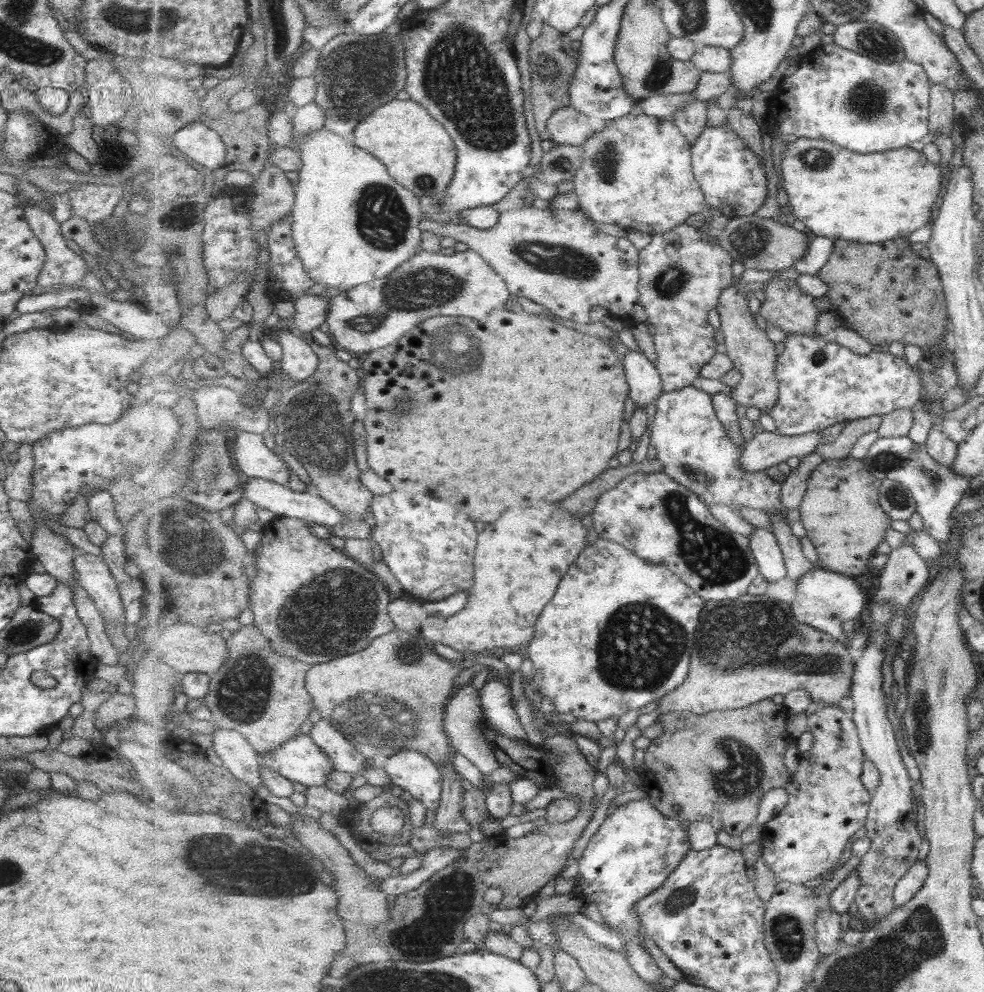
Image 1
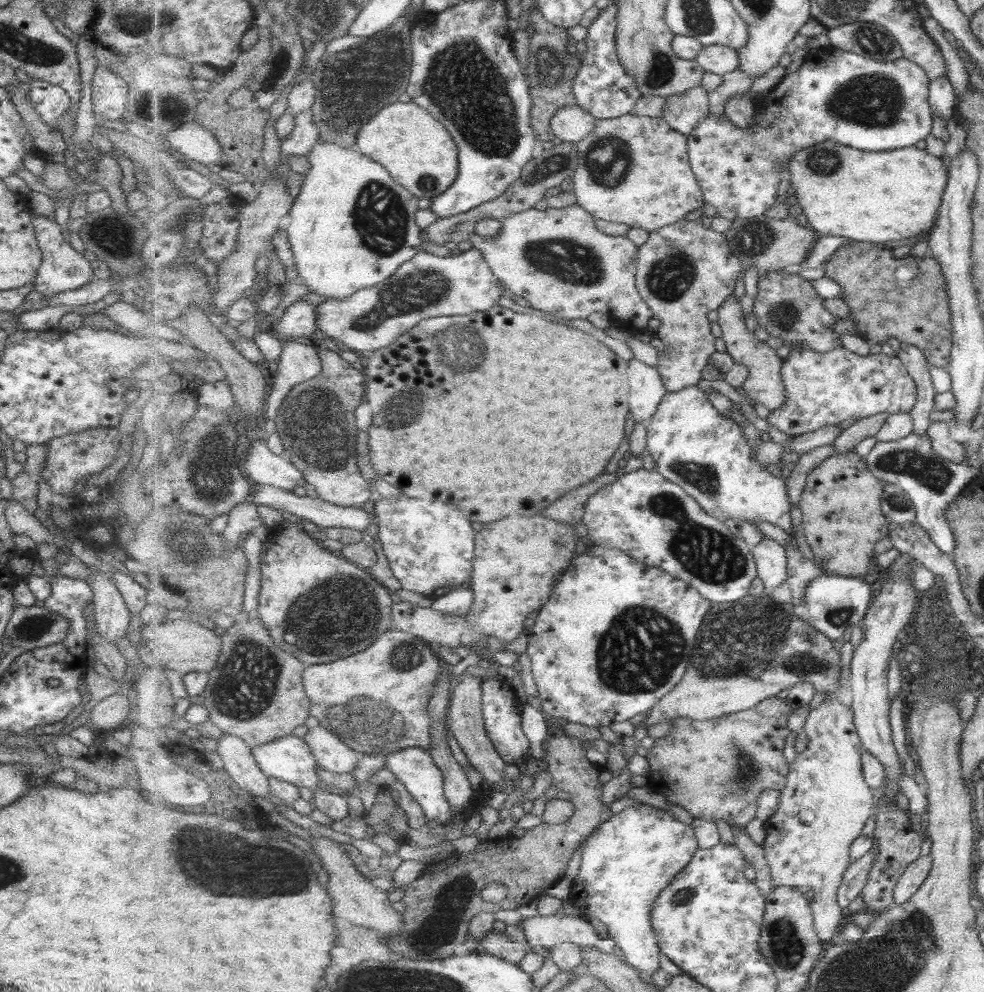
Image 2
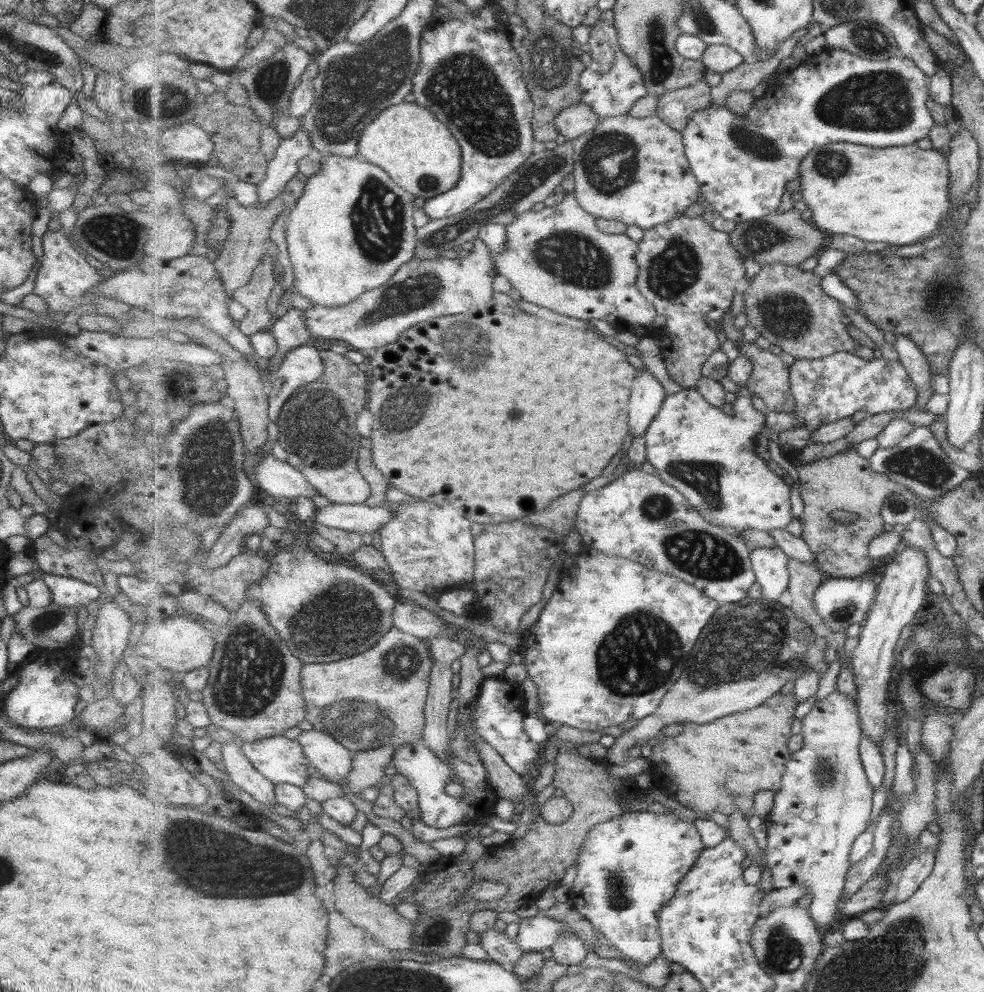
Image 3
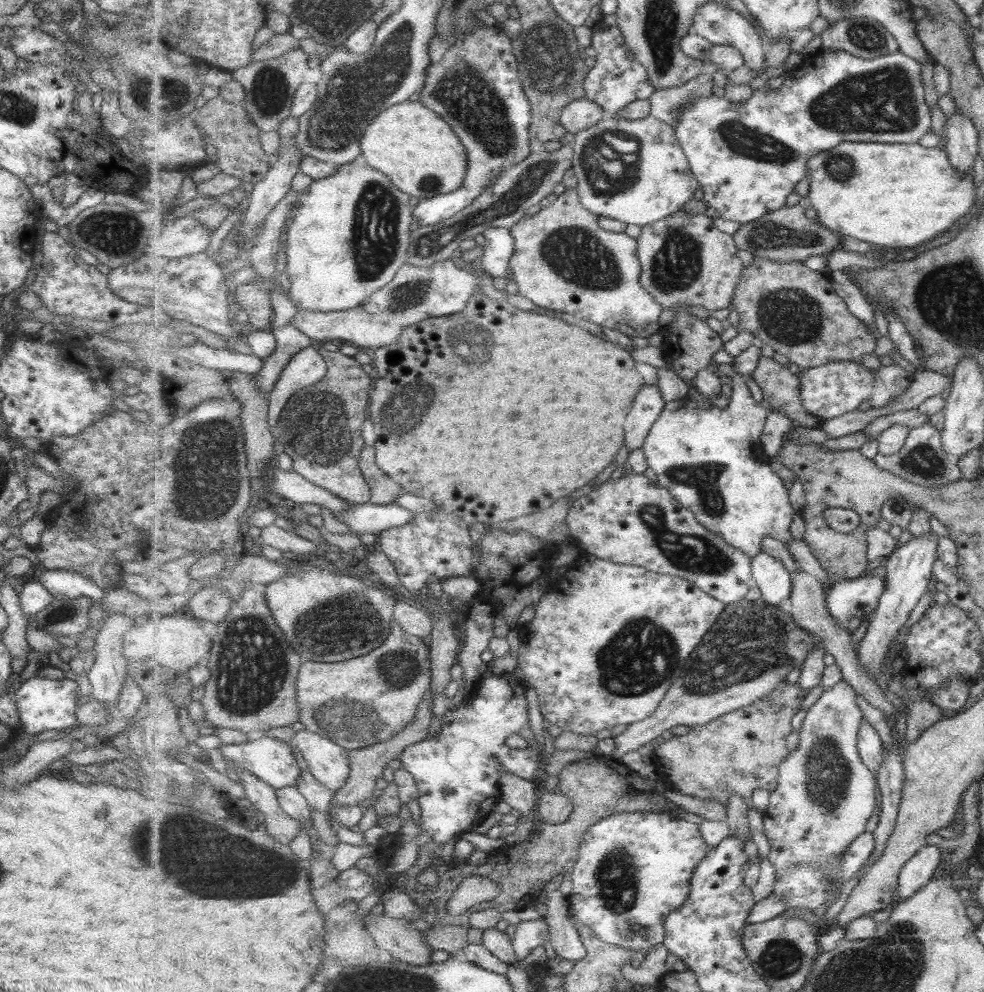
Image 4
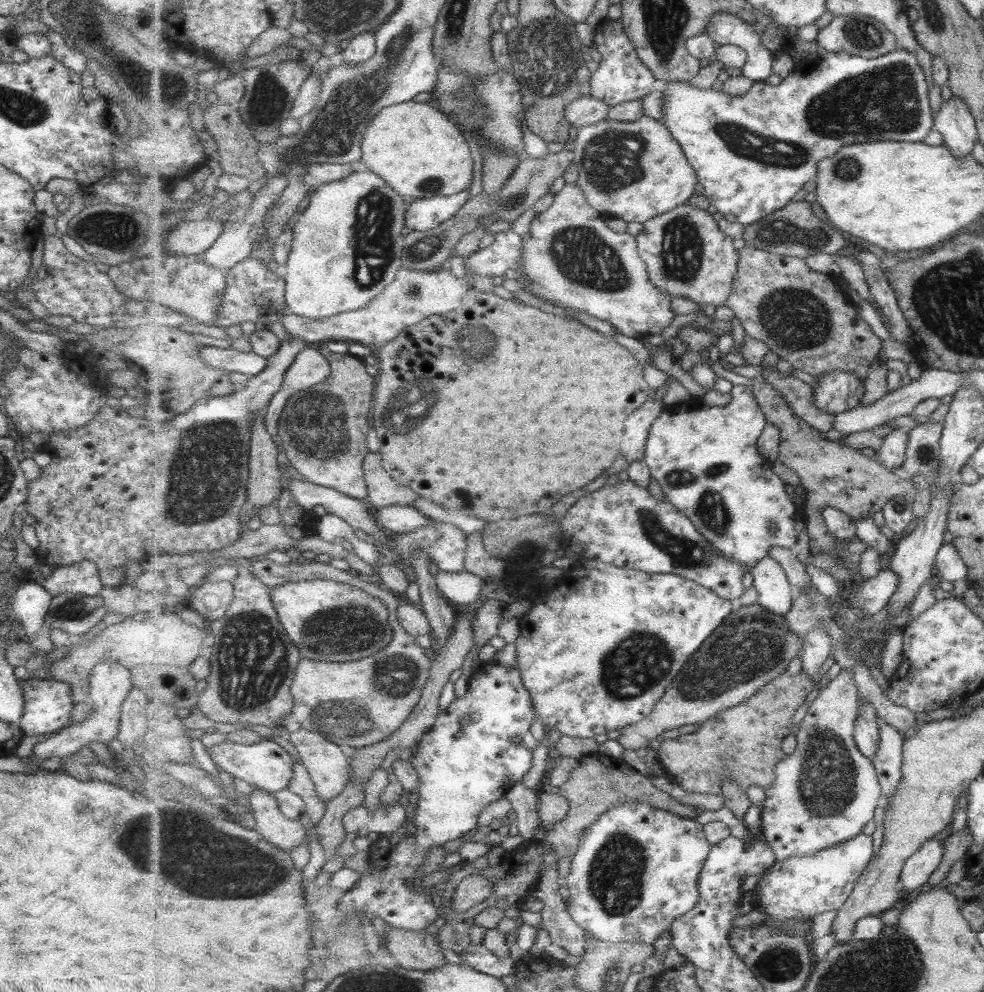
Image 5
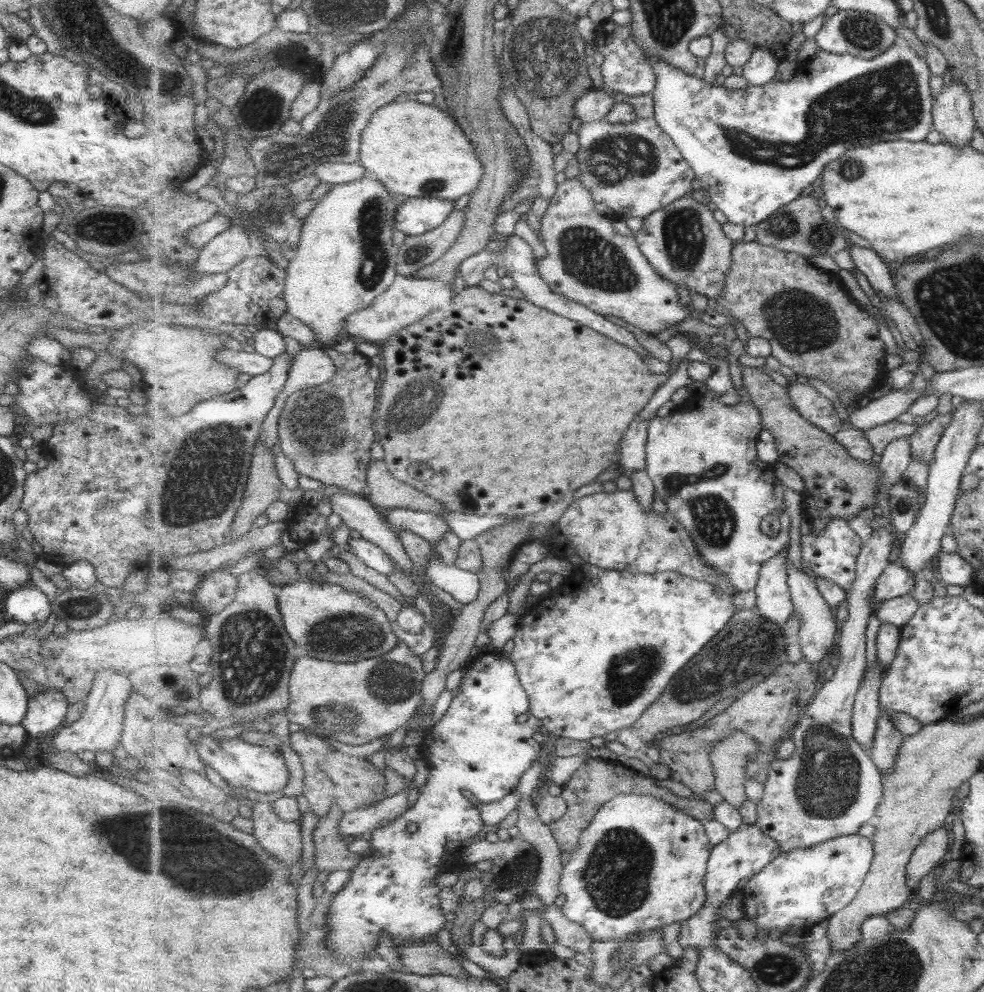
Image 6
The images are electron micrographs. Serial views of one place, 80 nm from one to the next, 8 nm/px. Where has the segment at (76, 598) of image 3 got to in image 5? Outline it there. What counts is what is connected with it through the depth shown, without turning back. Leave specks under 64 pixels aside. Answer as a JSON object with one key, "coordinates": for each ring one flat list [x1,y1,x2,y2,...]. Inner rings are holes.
{"coordinates":[[87,560,55,567,49,576,41,579,41,584,52,597,60,594,97,595,102,587,96,569]]}

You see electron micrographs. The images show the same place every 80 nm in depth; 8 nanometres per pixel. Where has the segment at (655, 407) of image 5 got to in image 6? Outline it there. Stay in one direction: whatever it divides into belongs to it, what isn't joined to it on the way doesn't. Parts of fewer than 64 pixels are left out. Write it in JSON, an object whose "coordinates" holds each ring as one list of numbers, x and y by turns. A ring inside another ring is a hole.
{"coordinates":[[639,416,629,425,625,438,621,443,621,466,623,476,631,480,639,470,647,470,646,444,648,443,649,422,642,421]]}

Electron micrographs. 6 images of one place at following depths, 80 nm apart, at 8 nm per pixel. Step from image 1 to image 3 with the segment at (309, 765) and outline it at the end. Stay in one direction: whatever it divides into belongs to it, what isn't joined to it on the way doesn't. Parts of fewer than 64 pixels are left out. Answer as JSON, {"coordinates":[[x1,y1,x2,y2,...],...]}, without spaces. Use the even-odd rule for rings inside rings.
{"coordinates":[[283,735,267,737,257,742,240,743,247,758,271,782,289,783,305,788,311,770,304,746,296,739]]}

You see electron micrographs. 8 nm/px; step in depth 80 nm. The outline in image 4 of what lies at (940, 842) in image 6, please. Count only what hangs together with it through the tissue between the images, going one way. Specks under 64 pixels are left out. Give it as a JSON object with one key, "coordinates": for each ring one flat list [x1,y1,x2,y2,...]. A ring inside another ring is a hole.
{"coordinates":[[925,845,902,869,899,877,900,886,895,894,903,899,919,892,935,876,942,862,941,848]]}

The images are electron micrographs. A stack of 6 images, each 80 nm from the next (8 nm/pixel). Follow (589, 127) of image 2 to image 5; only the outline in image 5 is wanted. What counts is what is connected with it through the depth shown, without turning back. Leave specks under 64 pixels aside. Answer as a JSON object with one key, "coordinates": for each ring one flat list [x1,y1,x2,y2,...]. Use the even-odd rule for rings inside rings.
{"coordinates":[[588,95,568,104,566,119,572,126,578,129,582,126,597,124,607,119,610,112,611,106,603,99,599,100]]}

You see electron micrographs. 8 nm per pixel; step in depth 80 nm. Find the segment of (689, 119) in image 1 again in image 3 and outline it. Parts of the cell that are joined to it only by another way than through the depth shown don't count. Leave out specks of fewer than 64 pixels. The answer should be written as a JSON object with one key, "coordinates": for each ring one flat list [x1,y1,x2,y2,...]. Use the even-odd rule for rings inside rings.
{"coordinates":[[704,77,691,86,662,94,659,98,657,116,683,133,689,118,712,106,712,86]]}

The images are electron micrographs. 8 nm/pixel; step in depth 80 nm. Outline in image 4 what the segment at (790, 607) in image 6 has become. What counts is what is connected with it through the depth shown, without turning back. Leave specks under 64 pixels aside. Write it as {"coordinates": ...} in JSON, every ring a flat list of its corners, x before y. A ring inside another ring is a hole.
{"coordinates":[[768,552,752,558,753,583,762,590,762,600,773,606,781,606,785,598,791,598,793,579,785,563]]}

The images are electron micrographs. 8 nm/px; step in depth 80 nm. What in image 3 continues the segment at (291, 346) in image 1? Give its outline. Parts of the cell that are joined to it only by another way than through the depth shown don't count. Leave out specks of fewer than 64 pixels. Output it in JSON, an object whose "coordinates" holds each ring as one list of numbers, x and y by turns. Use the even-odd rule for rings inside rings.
{"coordinates":[[312,344,299,346,297,350,285,355,285,362,272,374,269,418,271,423,279,424,281,412,287,400,297,389,319,381,325,376,325,364,319,350]]}

